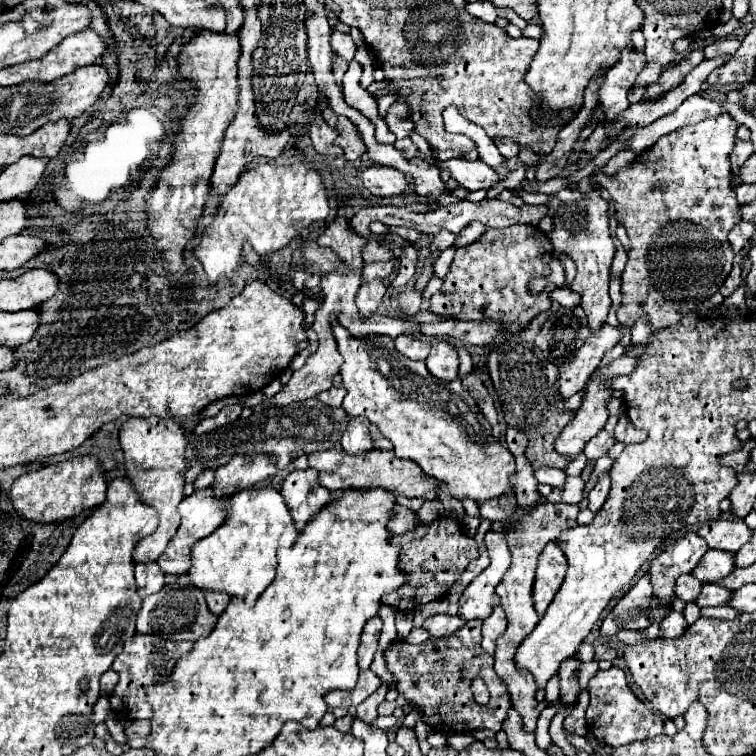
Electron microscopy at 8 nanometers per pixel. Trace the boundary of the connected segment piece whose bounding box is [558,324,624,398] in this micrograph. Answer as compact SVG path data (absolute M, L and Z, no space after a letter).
M602 324L600 330L596 330L588 336L588 340L582 344L582 348L578 350L574 360L558 366L558 370L560 370L558 384L560 384L562 398L570 398L572 394L576 394L578 390L582 390L586 386L586 382L590 380L598 362L602 360L602 356L622 340L622 328L624 326Z

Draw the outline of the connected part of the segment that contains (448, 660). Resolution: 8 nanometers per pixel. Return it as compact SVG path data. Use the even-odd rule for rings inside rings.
M468 620L466 626L452 636L430 638L418 646L402 640L384 650L384 660L396 678L398 694L404 696L406 702L418 706L422 720L444 736L466 734L478 728L498 732L512 706L508 686L494 672L494 658L480 650L480 628L482 620ZM476 678L482 678L490 690L490 702L486 706L478 704L472 696L472 682Z

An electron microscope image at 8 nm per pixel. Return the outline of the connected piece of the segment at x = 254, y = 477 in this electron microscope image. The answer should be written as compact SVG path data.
M234 456L228 464L220 466L214 474L214 498L220 500L226 494L234 494L242 488L252 488L256 482L276 474L276 466L266 458Z

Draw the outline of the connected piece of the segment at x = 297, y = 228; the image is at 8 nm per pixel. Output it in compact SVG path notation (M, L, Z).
M260 164L242 172L238 182L228 190L222 204L216 208L214 222L206 228L202 240L194 248L194 258L204 266L208 280L216 284L220 276L234 276L236 268L244 260L244 242L248 242L260 258L268 256L288 246L312 222L324 220L328 210L326 190L314 168L306 168L304 164Z

